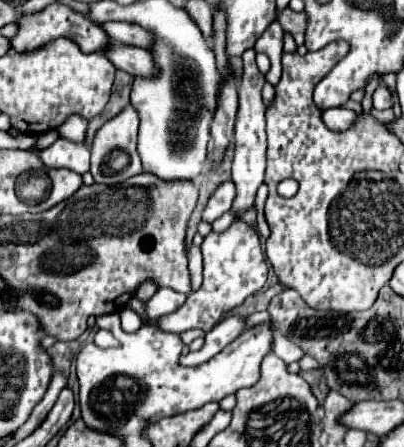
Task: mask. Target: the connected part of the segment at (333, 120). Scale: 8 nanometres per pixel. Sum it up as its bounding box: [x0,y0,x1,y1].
[321,107,357,133]

